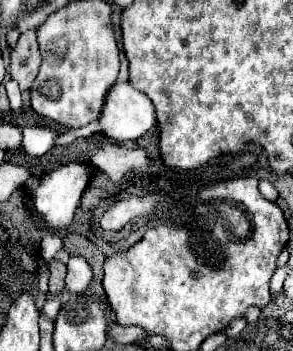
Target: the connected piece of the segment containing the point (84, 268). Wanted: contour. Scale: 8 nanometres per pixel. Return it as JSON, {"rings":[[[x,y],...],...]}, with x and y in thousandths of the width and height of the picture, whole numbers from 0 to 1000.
{"rings":[[[239,729],[232,741],[232,775],[225,775],[225,826],[239,826],[246,838],[287,838],[307,798],[314,798],[314,769],[300,758],[300,746],[273,729]]]}

